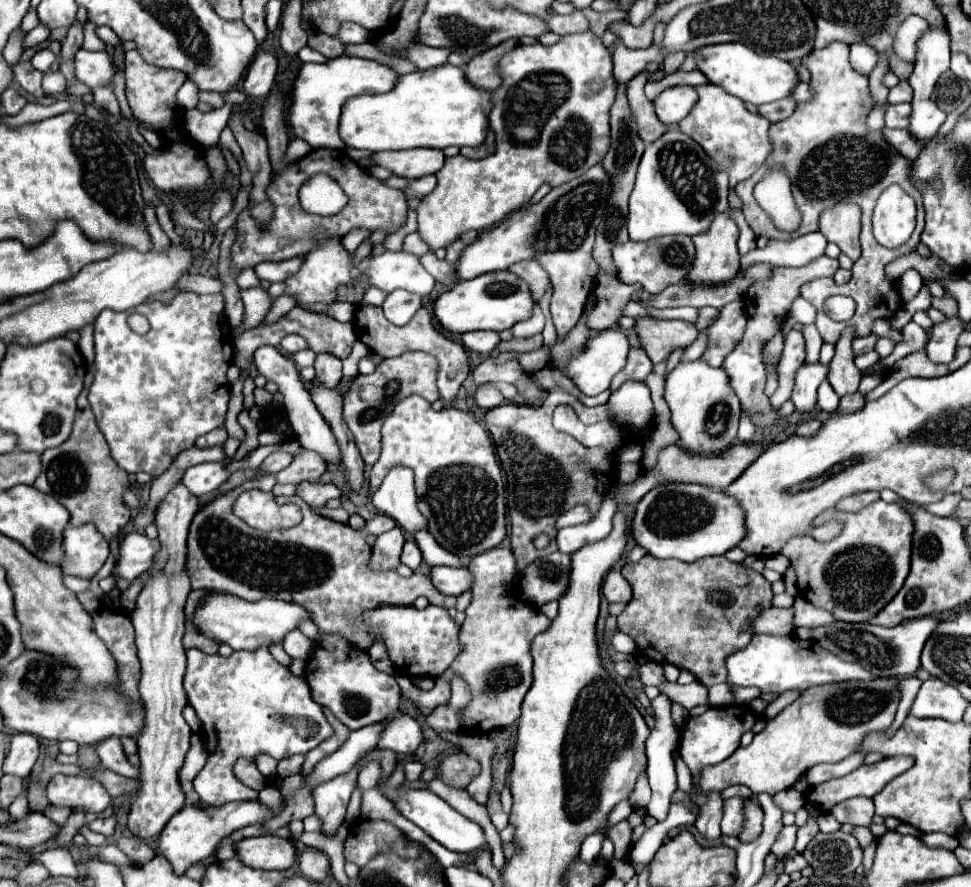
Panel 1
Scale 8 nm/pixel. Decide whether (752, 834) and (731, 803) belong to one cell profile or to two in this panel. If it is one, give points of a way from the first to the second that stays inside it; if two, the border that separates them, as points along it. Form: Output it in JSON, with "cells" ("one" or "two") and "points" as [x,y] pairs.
{"cells":"two","points":[[738,837],[738,834],[740,834],[740,832],[742,831],[744,825],[743,803],[745,802],[745,799]]}

